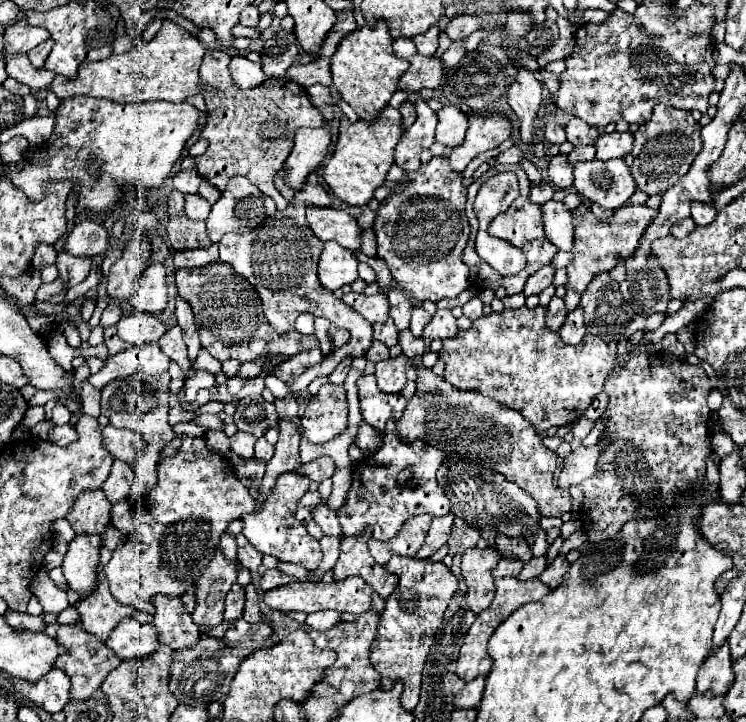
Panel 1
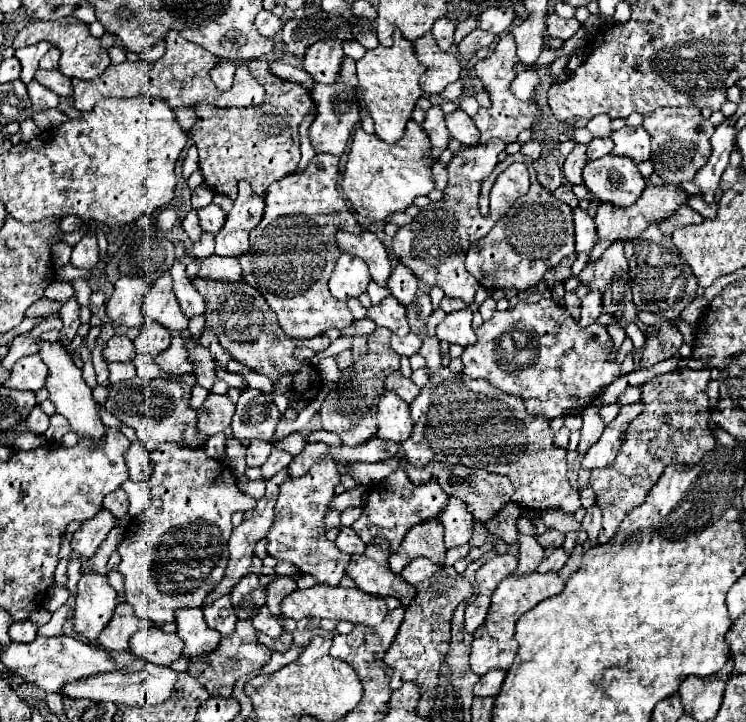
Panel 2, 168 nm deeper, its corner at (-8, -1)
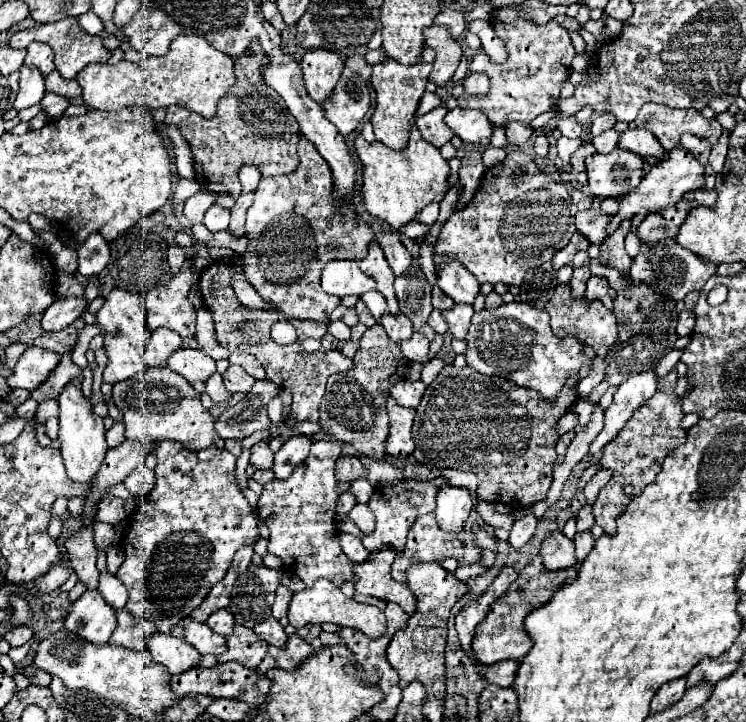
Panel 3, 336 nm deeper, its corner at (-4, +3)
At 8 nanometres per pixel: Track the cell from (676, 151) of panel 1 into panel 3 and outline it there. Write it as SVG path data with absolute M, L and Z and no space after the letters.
M656 103L644 105L634 123L652 131L666 153L680 145L684 133L704 137L710 143L716 143L722 133L722 125L716 119L704 119L698 109L672 109Z

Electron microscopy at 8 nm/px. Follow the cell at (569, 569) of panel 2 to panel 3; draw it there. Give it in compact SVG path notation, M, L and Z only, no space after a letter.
M584 531L584 533L576 533L574 543L576 543L576 561L582 563L594 547L594 539L590 537L590 531Z

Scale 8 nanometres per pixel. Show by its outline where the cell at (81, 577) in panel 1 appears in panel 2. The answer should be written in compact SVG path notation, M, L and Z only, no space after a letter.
M84 573L78 583L74 603L74 631L86 637L90 643L96 641L102 629L112 619L116 605L116 591L108 585L106 577L96 573Z

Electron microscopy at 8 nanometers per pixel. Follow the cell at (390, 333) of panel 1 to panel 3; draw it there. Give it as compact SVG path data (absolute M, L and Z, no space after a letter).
M414 333L408 341L400 343L400 351L408 361L426 363L428 361L428 345L430 345L430 341L422 333Z

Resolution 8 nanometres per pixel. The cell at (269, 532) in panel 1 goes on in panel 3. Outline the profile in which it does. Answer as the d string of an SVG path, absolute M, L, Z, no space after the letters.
M314 441L308 457L294 469L294 473L288 479L274 479L264 485L264 493L260 495L258 501L258 519L270 529L270 539L268 539L268 551L272 555L278 555L284 561L284 567L298 575L306 587L310 587L316 579L326 577L328 581L342 585L344 581L354 581L352 575L352 561L344 557L344 551L340 549L338 541L338 529L336 529L336 501L338 501L338 491L336 491L336 477L334 477L334 463L340 457L342 445L338 441Z

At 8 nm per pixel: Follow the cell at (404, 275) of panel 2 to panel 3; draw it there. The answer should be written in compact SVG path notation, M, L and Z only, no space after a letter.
M382 233L378 237L380 247L384 249L384 255L388 259L388 265L392 267L394 275L404 275L406 269L410 269L412 263L412 255L406 251L406 247L400 243L400 235L398 233Z

